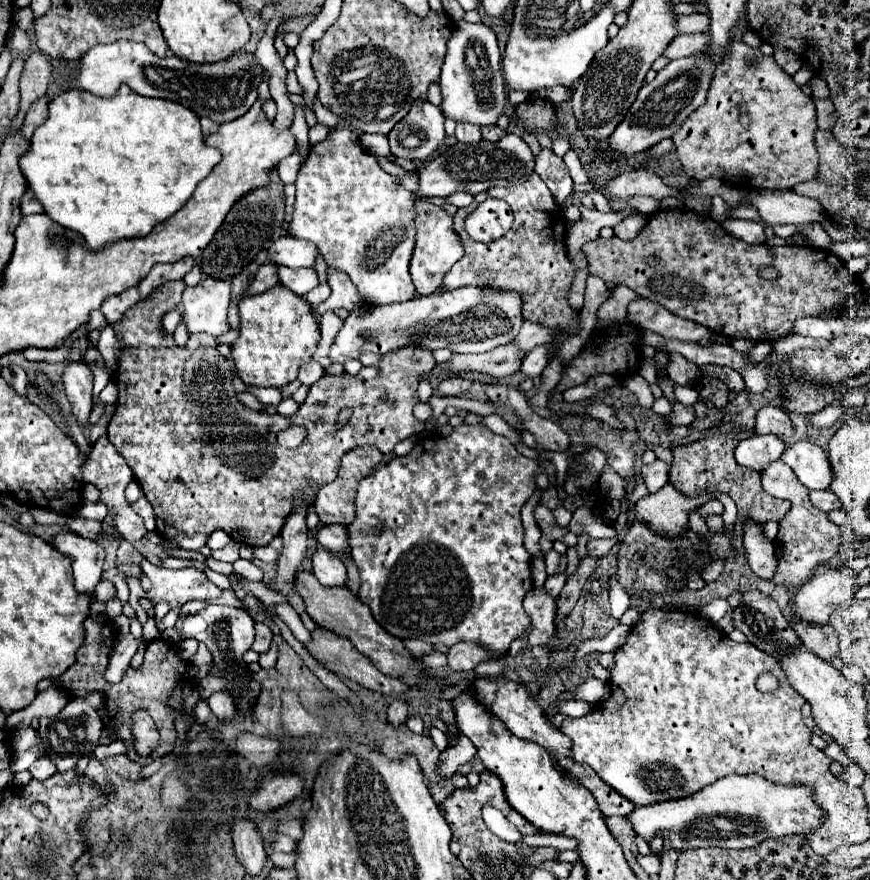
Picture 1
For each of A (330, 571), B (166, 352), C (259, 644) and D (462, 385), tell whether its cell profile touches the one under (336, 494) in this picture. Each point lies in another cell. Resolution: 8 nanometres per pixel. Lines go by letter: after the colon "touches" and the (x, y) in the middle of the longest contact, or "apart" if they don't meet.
A: apart
B: touches (340, 463)
C: apart
D: apart

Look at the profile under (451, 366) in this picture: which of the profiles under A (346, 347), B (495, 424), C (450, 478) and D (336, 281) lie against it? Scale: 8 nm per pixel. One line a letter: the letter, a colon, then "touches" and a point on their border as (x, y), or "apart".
A: touches (484, 352)
B: apart
C: apart
D: apart

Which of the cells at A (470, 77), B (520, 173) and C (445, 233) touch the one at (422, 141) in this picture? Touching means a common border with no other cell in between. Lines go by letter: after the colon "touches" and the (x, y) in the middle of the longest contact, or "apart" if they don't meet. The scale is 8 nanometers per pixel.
A: touches (441, 112)
B: touches (428, 159)
C: apart

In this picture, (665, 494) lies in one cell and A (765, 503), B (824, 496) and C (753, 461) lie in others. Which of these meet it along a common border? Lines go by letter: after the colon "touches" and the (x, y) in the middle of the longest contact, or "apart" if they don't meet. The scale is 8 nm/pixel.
A: touches (684, 493)
B: apart
C: apart

